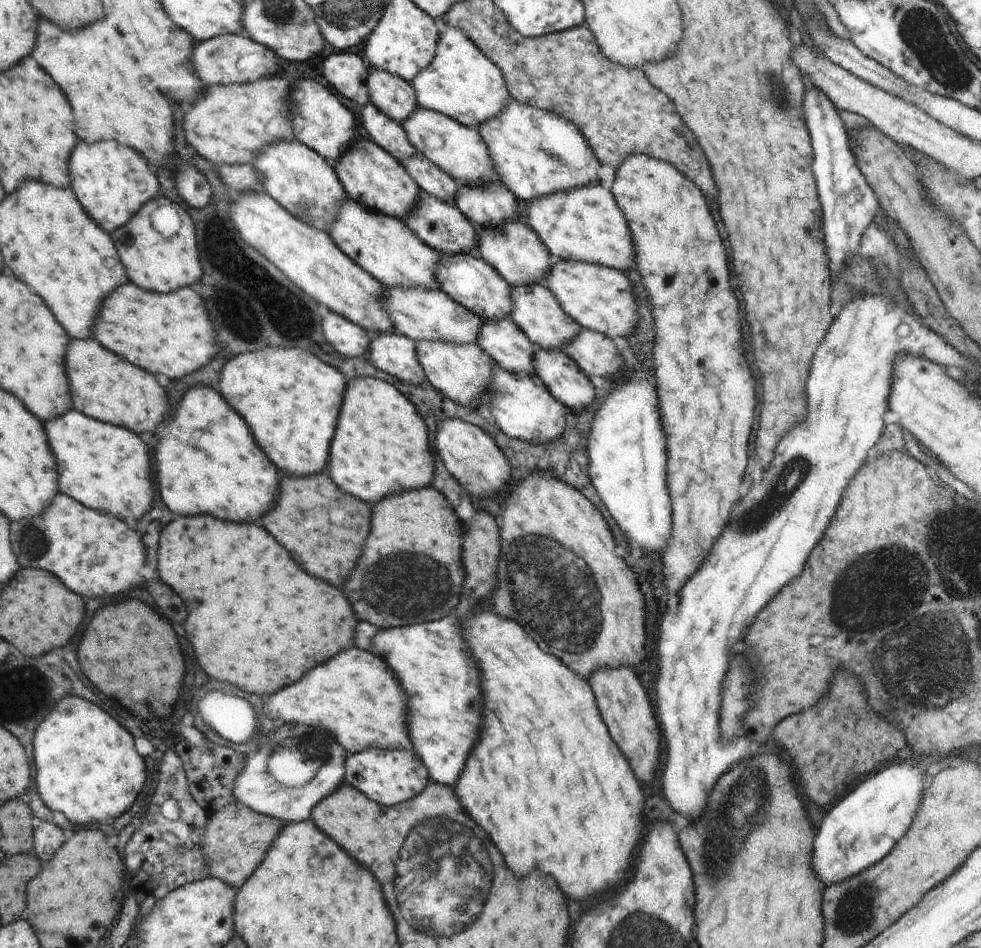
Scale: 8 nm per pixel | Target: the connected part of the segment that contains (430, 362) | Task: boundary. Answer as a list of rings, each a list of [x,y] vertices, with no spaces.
[[[417,340],[416,354],[427,376],[427,384],[456,404],[478,410],[483,393],[493,384],[493,358],[478,343],[456,344]]]

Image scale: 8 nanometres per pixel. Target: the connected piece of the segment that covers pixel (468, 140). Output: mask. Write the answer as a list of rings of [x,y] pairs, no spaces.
[[[420,106],[401,127],[417,152],[448,173],[460,186],[484,187],[489,183],[500,182],[493,167],[493,160],[489,156],[489,148],[477,129],[469,129],[445,114]]]

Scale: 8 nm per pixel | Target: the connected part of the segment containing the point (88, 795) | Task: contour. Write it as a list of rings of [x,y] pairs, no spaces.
[[[77,696],[64,698],[54,706],[52,714],[38,726],[30,751],[36,763],[35,784],[44,804],[50,810],[61,812],[72,824],[84,828],[104,828],[100,826],[104,820],[112,822],[128,813],[146,780],[146,766],[134,748],[134,738],[102,708]]]

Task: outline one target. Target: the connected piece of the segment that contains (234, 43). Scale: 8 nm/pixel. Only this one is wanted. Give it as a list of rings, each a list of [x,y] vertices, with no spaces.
[[[223,34],[196,42],[191,61],[195,73],[205,86],[211,84],[251,83],[274,76],[280,70],[282,60],[273,50],[244,35]]]

